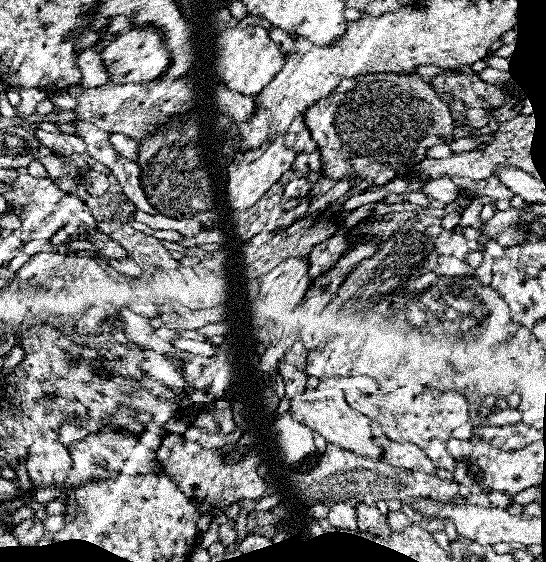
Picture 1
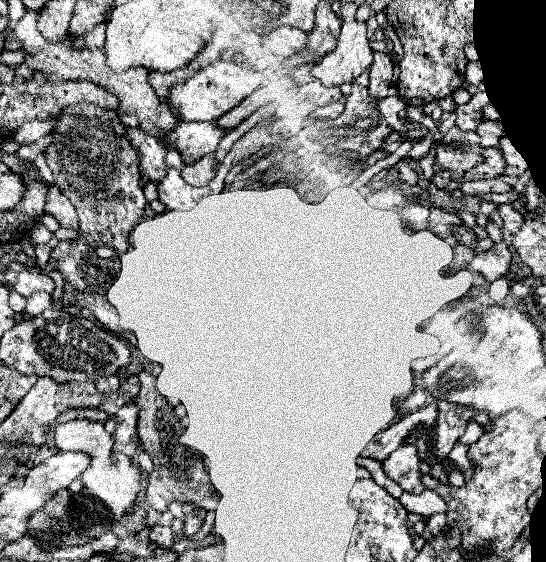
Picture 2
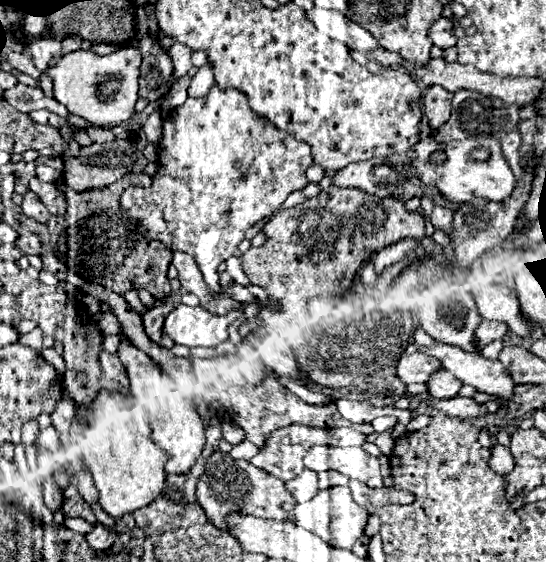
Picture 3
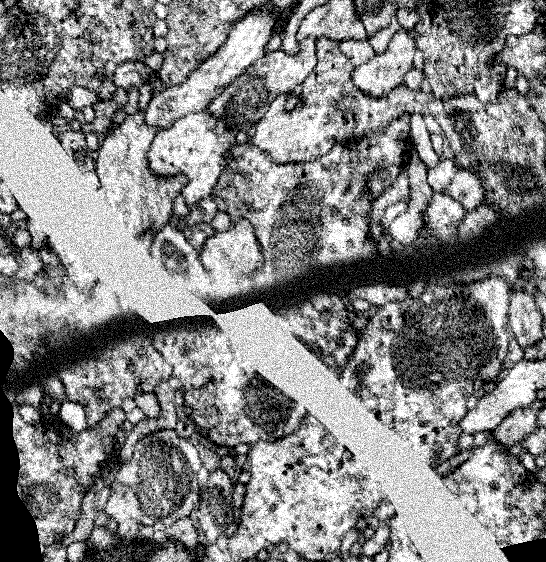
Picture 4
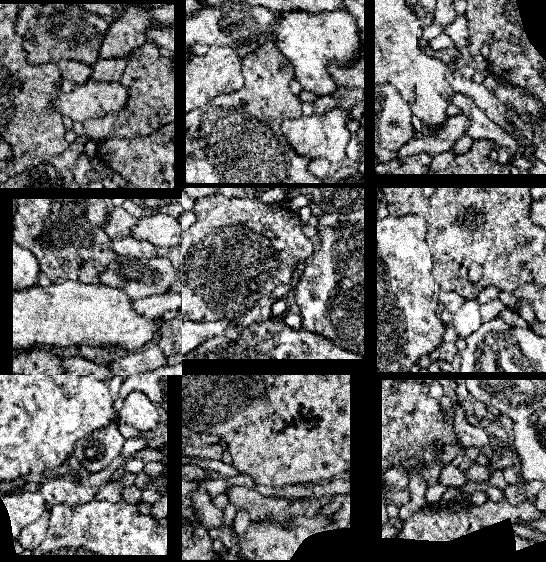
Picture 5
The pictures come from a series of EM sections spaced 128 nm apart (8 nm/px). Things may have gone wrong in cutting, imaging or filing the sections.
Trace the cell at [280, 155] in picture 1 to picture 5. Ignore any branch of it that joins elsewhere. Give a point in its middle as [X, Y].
[313, 137]

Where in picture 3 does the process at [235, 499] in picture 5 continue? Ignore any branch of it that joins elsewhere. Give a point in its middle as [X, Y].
[441, 33]

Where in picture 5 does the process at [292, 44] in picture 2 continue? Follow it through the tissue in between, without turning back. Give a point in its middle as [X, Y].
[112, 69]

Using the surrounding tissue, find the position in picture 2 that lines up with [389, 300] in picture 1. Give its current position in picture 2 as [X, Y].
[89, 333]

